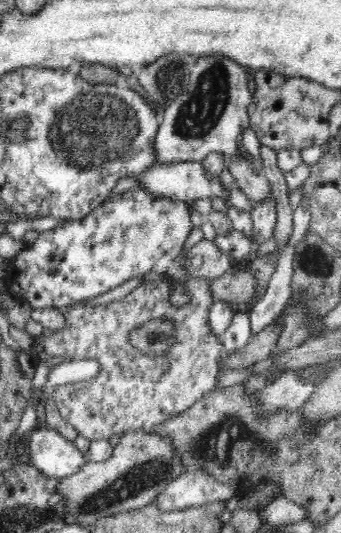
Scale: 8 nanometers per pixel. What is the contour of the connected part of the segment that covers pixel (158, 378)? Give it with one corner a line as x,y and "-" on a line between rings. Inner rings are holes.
201,277
186,281
186,291
190,292
190,302
184,306
173,306
169,300
171,282
167,279
143,281
142,284
118,301
107,305
91,306
90,303
79,303
64,310
65,327
53,331
51,335
33,336
31,355
37,359
37,364
51,363
51,359
63,359
63,363
71,360
93,359
101,365
97,377
85,379
78,383
65,383
58,387
44,386
48,395
54,399
59,415
65,418
74,433
85,436
89,440
108,440
111,435
125,435
131,431
151,432
153,427
161,425
183,411
189,410
199,399
216,387
220,352
223,349
221,337
215,335
208,326
208,315
214,301
210,290
210,280
-
163,318
173,320
175,324
174,347
161,357
151,358
139,354
137,348
131,346
128,335
133,328
144,324
147,320

